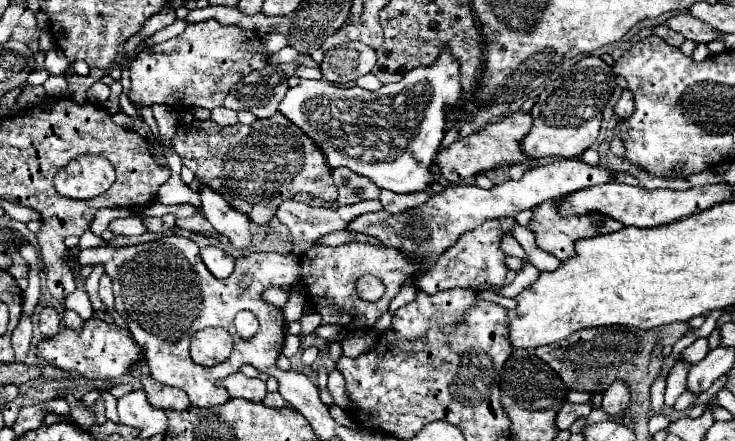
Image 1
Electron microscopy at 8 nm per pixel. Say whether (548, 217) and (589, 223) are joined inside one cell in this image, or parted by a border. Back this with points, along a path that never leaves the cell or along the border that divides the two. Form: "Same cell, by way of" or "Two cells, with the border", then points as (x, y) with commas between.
Same cell, by way of (584, 225)

